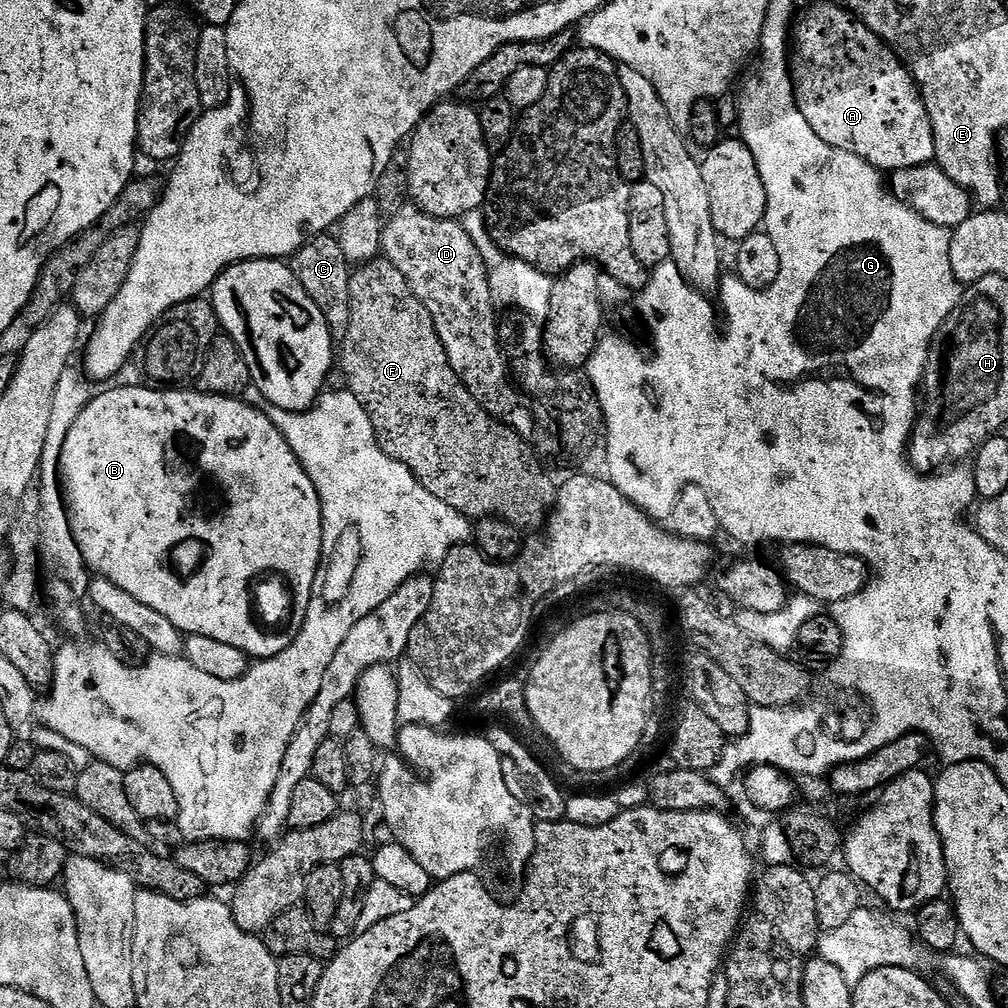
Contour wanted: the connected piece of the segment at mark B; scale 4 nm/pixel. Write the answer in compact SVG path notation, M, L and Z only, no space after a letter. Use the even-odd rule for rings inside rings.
M156 386L147 387L109 387L108 392L102 393L101 396L100 393L93 395L87 406L74 418L74 426L70 426L70 434L66 434L66 442L62 446L62 454L60 455L60 486L64 490L64 503L68 509L68 518L74 534L74 542L78 542L78 550L82 550L82 558L85 564L97 577L114 582L114 586L118 586L118 590L126 590L126 594L130 594L133 598L138 598L138 602L143 602L145 606L150 606L150 610L158 610L158 614L163 614L164 617L170 618L170 622L174 622L174 626L181 634L214 638L217 642L226 642L226 646L234 646L238 650L245 652L250 658L271 658L276 656L283 648L292 643L292 639L297 634L298 626L303 624L304 615L308 613L308 606L311 604L314 595L318 569L321 567L322 522L320 521L320 499L318 498L318 492L314 490L314 482L310 482L310 478L306 474L304 467L298 462L294 450L290 450L286 438L282 438L278 426L274 426L274 422L270 422L270 418L266 418L266 414L262 414L257 408L251 408L244 403L243 399L236 396L210 396L206 392L195 390L180 392L184 390L161 390ZM187 540L189 566L196 568L204 560L204 569L201 572L188 572L184 576L184 571L187 570L188 564L184 561L183 554L176 547L179 544L186 543Z

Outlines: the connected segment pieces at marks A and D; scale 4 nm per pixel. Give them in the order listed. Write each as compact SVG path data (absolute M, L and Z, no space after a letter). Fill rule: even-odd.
M816 4L805 12L803 9L794 24L794 59L790 67L796 104L802 118L806 118L814 134L830 146L858 154L858 158L869 160L874 167L888 174L935 161L934 134L916 81L895 52L857 20L847 7ZM819 36L844 36L844 40L816 40Z
M405 206L395 213L385 223L384 226L384 239L382 241L382 252L388 261L395 266L396 269L402 274L402 278L406 278L406 282L410 286L410 290L414 290L414 294L422 302L422 306L426 306L426 310L430 314L430 318L436 327L438 338L442 342L442 346L448 355L448 364L456 371L456 376L460 379L460 383L466 386L466 390L470 390L470 394L475 400L480 403L495 420L501 420L503 424L509 424L510 427L519 430L521 433L528 434L532 428L532 412L525 393L521 392L519 387L514 383L513 377L510 375L510 365L501 349L500 339L496 337L496 326L498 323L497 317L492 317L492 308L494 309L494 301L491 296L490 286L488 285L486 266L483 265L482 256L478 252L474 242L470 242L470 234L466 234L466 230L462 227L459 219L443 220L437 216L426 214L421 208L415 206Z

